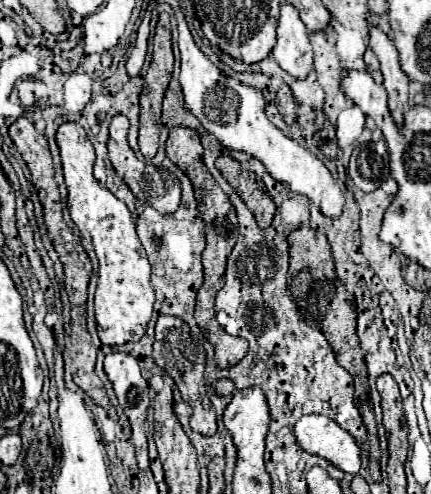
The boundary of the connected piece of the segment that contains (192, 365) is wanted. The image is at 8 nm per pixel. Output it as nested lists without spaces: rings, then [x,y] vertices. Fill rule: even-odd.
[[[159,316],[155,324],[155,342],[153,342],[153,360],[159,368],[163,368],[177,384],[179,392],[183,394],[183,400],[193,408],[193,414],[189,416],[189,424],[193,432],[199,432],[203,436],[213,436],[217,432],[217,414],[207,398],[207,388],[203,380],[205,372],[205,348],[199,340],[191,336],[191,328],[185,320],[177,316]]]

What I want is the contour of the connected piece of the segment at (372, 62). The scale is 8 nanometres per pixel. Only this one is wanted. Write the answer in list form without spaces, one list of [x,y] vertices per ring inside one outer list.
[[[367,48],[367,52],[365,52],[365,64],[367,64],[367,70],[373,76],[373,80],[379,84],[383,80],[383,74],[379,72],[379,60],[371,48]]]

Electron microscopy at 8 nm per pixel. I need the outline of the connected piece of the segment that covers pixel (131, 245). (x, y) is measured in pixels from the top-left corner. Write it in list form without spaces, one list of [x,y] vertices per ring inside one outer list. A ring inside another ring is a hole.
[[[75,122],[61,124],[57,130],[57,146],[61,152],[65,184],[69,188],[71,220],[81,232],[89,232],[99,258],[99,280],[95,292],[97,334],[101,342],[109,346],[139,340],[153,314],[155,290],[149,282],[151,264],[137,238],[135,220],[129,208],[93,176],[95,150],[83,126]]]

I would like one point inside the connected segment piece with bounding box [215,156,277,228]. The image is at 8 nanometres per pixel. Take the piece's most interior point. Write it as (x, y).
(258, 200)

